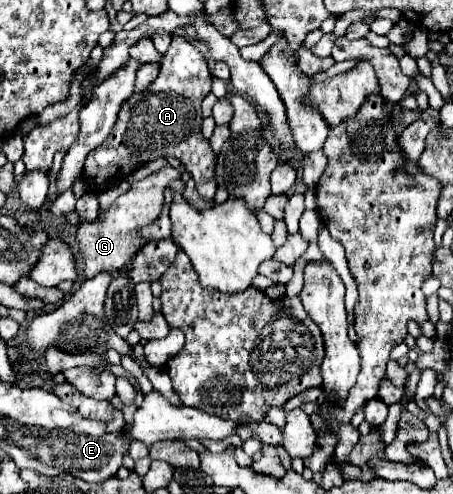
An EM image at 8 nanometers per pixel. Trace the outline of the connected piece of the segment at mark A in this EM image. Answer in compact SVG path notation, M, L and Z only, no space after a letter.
M173 37L167 53L161 59L161 71L159 71L157 79L151 83L151 87L147 91L133 93L123 103L123 107L119 111L119 117L117 117L117 123L113 127L113 135L109 135L107 141L103 141L97 149L93 149L87 155L87 161L85 161L85 167L83 167L83 175L87 179L89 189L91 191L93 189L95 191L103 191L105 187L109 187L113 183L119 183L121 179L127 179L129 175L133 175L133 171L137 167L145 165L151 159L157 159L157 157L177 157L185 165L185 171L191 173L191 177L193 177L193 181L195 181L195 185L199 189L199 195L203 199L211 199L215 195L215 189L217 189L217 183L213 179L215 153L213 153L209 141L201 133L203 115L199 111L201 101L203 101L203 97L209 91L211 91L211 73L209 73L205 55L189 39L185 39L185 37Z

